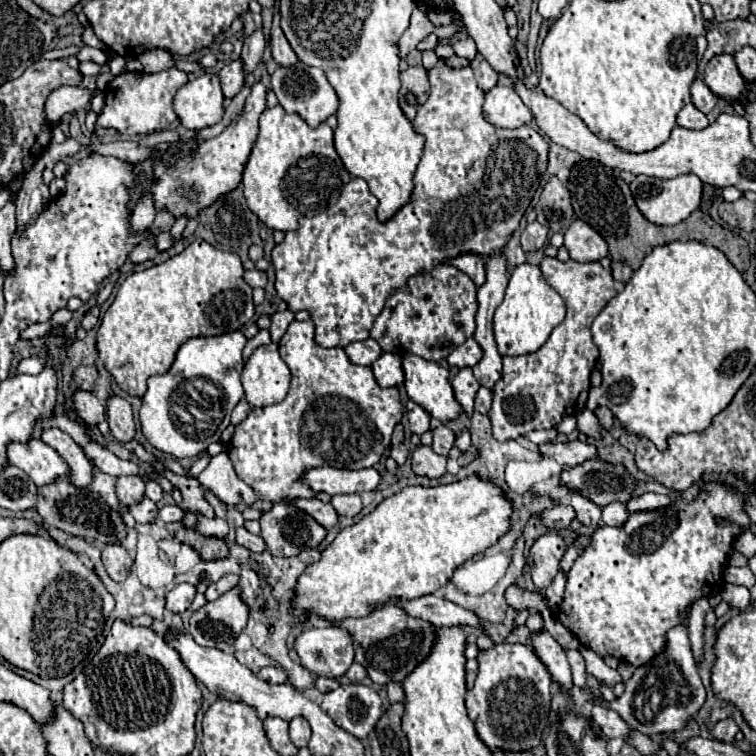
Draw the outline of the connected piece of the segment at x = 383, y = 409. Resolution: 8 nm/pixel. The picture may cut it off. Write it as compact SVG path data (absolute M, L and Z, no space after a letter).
M292 321L288 331L284 333L284 337L280 339L280 357L286 361L290 373L292 373L292 385L290 385L290 391L286 395L286 399L282 403L276 403L276 405L268 405L268 407L260 407L260 409L252 409L248 413L248 417L236 425L236 431L234 431L234 437L230 439L230 445L228 445L228 457L232 457L232 465L236 469L236 475L254 489L256 497L260 501L286 501L286 499L308 499L308 487L306 483L302 481L302 475L304 475L304 469L312 469L312 467L334 467L334 469L364 469L364 467L374 467L380 457L384 455L384 451L390 447L390 435L394 431L394 425L402 419L402 403L400 403L400 393L396 387L378 387L376 379L374 379L374 373L370 367L358 367L354 363L350 363L348 355L344 353L342 347L332 347L332 349L324 349L320 347L316 341L314 341L314 323L312 321Z

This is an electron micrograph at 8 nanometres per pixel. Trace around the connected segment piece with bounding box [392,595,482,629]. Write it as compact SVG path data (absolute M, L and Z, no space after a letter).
M424 595L412 601L392 601L394 605L400 605L408 611L412 617L426 619L434 623L436 627L456 627L456 625L470 625L476 629L482 629L482 623L478 623L478 615L474 615L470 609L458 607L456 603L444 599L442 595Z

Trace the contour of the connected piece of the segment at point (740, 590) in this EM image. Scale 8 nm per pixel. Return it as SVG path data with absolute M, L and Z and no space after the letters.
M724 585L722 589L722 601L728 603L730 607L734 609L740 609L744 611L748 605L750 605L750 591L746 587L740 587L740 585Z

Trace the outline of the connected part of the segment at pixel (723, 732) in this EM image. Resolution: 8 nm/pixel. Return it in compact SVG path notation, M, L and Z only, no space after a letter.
M726 717L722 721L718 721L712 729L712 737L718 739L718 741L724 741L724 743L732 743L734 741L734 735L738 731L738 725L732 717Z

